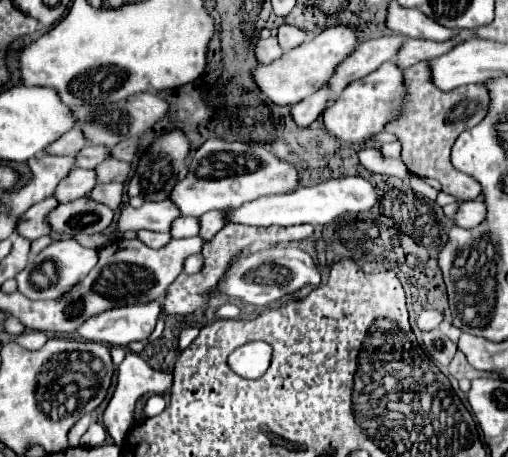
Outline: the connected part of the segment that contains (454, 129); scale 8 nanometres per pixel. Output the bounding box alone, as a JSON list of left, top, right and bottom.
[388,62,490,202]

